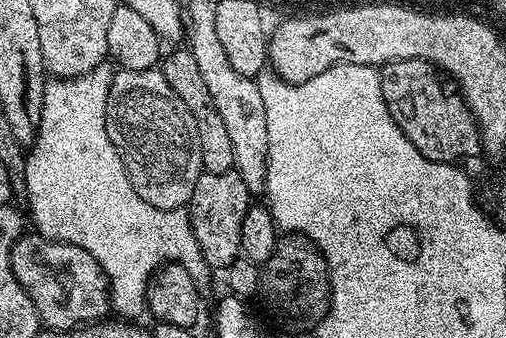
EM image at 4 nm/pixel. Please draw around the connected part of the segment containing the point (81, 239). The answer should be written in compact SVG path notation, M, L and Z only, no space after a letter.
M105 62L99 64L94 70L90 70L81 76L69 76L67 78L52 78L45 83L44 93L42 94L42 118L36 131L36 140L30 146L30 155L27 157L26 164L26 201L27 211L30 213L30 220L36 223L35 231L44 236L47 240L61 240L63 244L77 244L82 246L86 251L95 258L98 266L104 271L104 277L108 280L108 299L110 308L117 317L125 321L132 322L136 316L144 316L146 312L146 285L153 272L157 268L171 262L181 264L185 270L197 282L204 282L204 279L210 275L208 263L202 258L202 250L198 250L198 238L194 238L194 230L190 226L190 218L184 208L175 208L174 210L158 210L150 206L150 202L142 202L138 198L138 190L130 186L130 178L126 174L126 166L122 166L122 158L118 150L114 150L114 142L110 142L110 134L106 134L106 102L108 101L108 91L112 85L114 68L111 63Z

